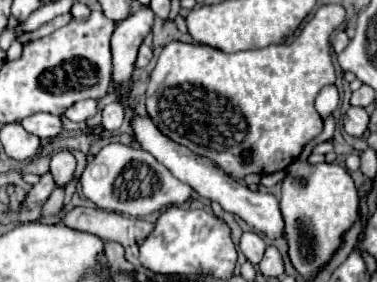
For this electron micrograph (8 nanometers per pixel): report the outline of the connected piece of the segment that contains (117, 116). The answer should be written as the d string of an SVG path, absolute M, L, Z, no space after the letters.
M118 100L104 106L104 110L102 110L102 126L106 130L116 132L122 126L122 120L124 120L124 106Z

